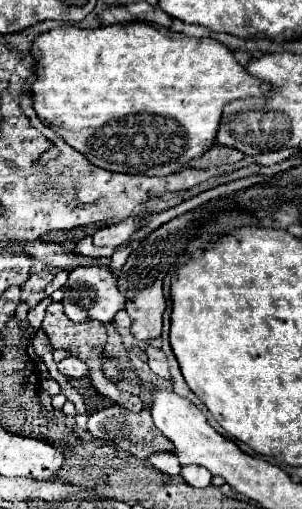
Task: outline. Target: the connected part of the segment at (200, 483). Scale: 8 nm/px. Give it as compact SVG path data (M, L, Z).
M185 466L181 470L181 476L185 478L187 484L191 484L193 488L207 488L211 484L211 472L201 468L201 466Z

